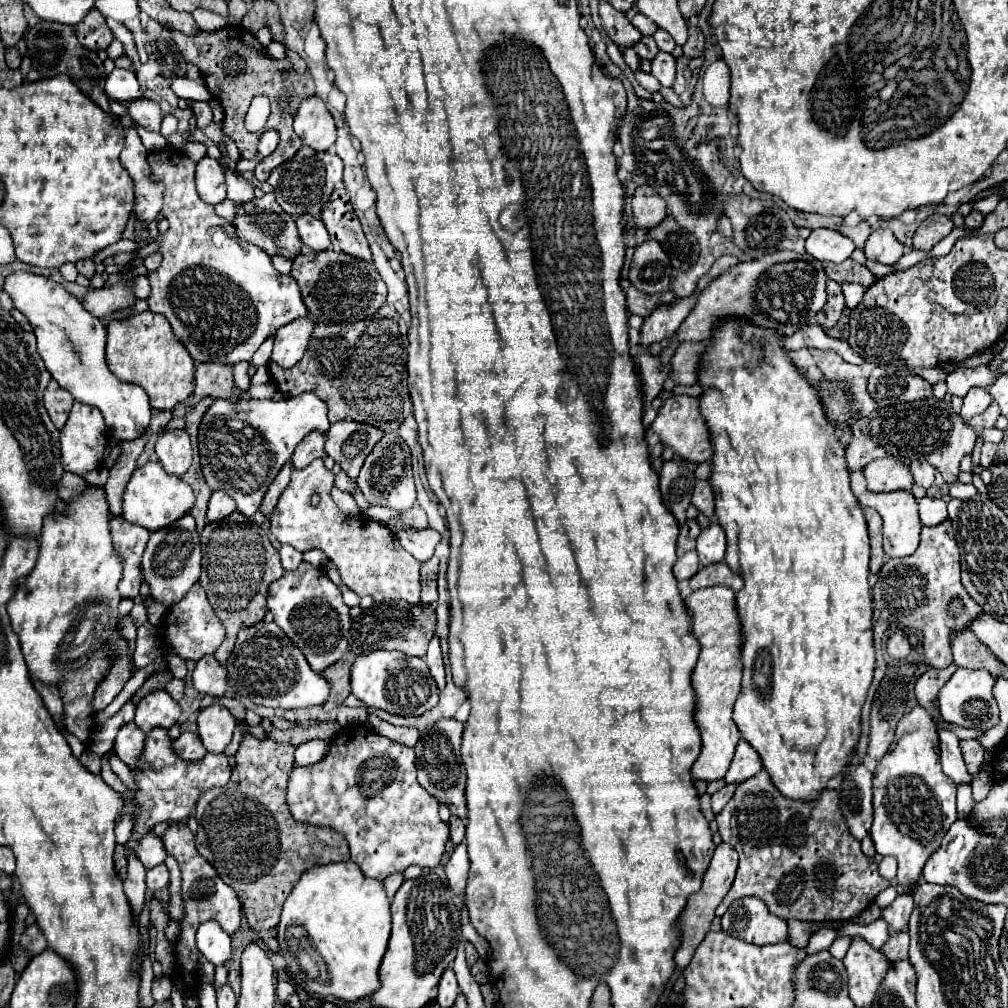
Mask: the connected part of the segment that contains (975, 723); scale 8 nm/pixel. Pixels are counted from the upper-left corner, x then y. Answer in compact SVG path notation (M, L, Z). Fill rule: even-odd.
M958 667L958 671L950 677L950 681L938 693L942 719L950 725L984 729L984 731L990 729L992 725L996 725L998 723L998 705L992 697L992 685L994 685L994 677L988 671Z

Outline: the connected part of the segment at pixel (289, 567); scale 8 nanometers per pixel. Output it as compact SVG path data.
M282 545L280 557L282 557L282 569L284 571L294 571L302 563L302 553L292 549L290 545Z

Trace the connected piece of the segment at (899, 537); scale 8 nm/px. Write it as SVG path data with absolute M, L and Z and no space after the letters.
M910 491L858 495L862 507L872 507L884 519L884 551L890 557L908 557L916 551L922 523L918 519L918 503Z

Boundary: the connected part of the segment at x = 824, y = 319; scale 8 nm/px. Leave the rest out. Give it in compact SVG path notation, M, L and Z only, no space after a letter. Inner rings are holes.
M828 279L828 301L824 305L824 309L820 309L816 321L822 329L830 329L838 323L840 315L844 311L844 295L842 295L842 289L836 281L830 281Z

